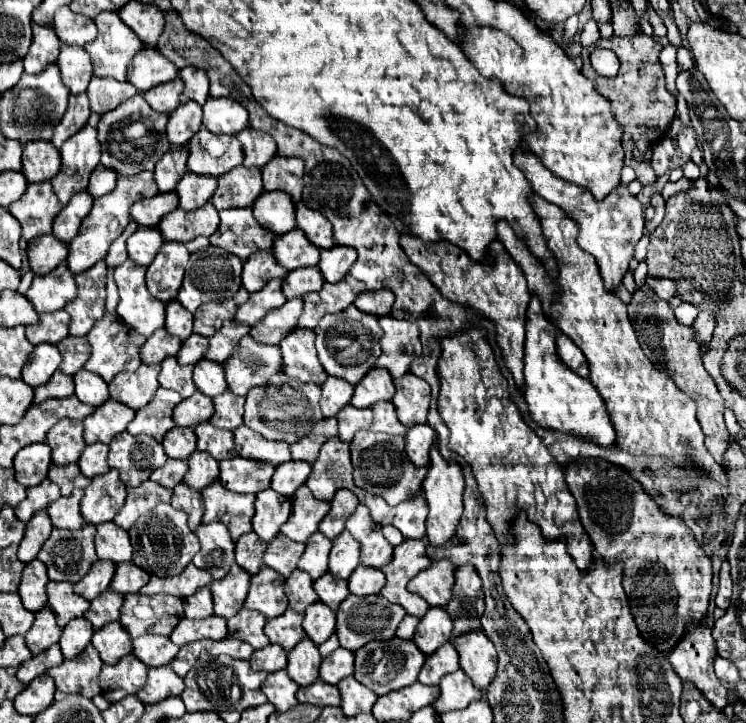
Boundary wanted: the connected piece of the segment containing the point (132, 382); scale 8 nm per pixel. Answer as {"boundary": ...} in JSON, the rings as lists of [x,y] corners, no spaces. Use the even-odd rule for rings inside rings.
{"boundary":[[[140,365],[138,371],[134,371],[134,373],[130,373],[130,371],[118,373],[110,381],[110,397],[136,411],[136,409],[148,405],[150,399],[154,397],[156,389],[158,389],[158,373],[160,373],[160,365],[156,365],[156,367]]]}

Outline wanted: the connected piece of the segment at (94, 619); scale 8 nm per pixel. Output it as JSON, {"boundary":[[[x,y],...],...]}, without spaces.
{"boundary":[[[108,589],[106,593],[102,593],[94,601],[90,601],[90,609],[84,613],[84,617],[94,625],[94,629],[100,629],[102,625],[106,625],[110,621],[120,619],[122,605],[124,605],[124,595]]]}

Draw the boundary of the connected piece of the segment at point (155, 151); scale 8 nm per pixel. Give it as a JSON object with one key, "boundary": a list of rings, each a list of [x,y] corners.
{"boundary":[[[140,93],[124,101],[116,109],[104,113],[98,123],[102,165],[116,171],[118,175],[136,175],[140,171],[154,171],[156,161],[160,161],[160,157],[170,149],[170,143],[166,139],[166,121],[168,117],[156,113]]]}

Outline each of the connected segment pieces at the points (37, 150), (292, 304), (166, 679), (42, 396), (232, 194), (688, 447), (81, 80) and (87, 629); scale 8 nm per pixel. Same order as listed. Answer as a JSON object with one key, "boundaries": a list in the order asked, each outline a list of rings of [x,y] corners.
{"boundaries":[[[[32,141],[24,145],[22,173],[28,183],[50,181],[60,171],[60,151],[50,141]]],[[[290,299],[284,307],[274,309],[250,329],[250,337],[258,343],[278,345],[290,331],[296,329],[296,321],[302,313],[302,299]]],[[[170,665],[160,667],[160,669],[150,669],[148,671],[148,683],[144,689],[140,689],[138,699],[144,705],[154,705],[160,703],[172,695],[180,695],[184,691],[184,683],[176,673],[172,671]]],[[[56,371],[56,373],[48,379],[46,385],[42,385],[42,387],[36,389],[34,403],[40,405],[40,403],[46,401],[46,399],[52,399],[52,397],[70,397],[70,395],[74,395],[74,381],[72,381],[72,377],[66,375],[66,373]]],[[[244,165],[218,177],[218,189],[212,195],[212,203],[218,211],[230,207],[248,207],[262,193],[260,169],[248,169]]],[[[538,193],[530,195],[530,205],[540,219],[542,233],[548,249],[554,253],[558,263],[558,277],[552,277],[542,261],[526,247],[524,241],[506,225],[504,219],[496,221],[496,233],[502,245],[508,249],[512,259],[522,267],[530,293],[536,293],[542,301],[546,317],[568,335],[586,355],[590,363],[590,381],[600,391],[610,421],[616,429],[618,445],[632,455],[666,455],[672,457],[676,465],[684,463],[684,457],[692,457],[696,465],[708,471],[718,483],[726,485],[724,469],[714,461],[704,445],[704,433],[696,419],[696,405],[686,393],[648,361],[644,355],[636,333],[628,321],[626,305],[616,293],[604,289],[600,281],[600,269],[596,269],[596,259],[584,253],[576,245],[576,233],[580,225],[572,221],[558,205],[544,201]]],[[[62,45],[56,65],[60,67],[62,81],[72,95],[86,91],[88,81],[92,79],[92,63],[88,53],[82,47]]],[[[80,617],[76,621],[70,621],[64,627],[64,633],[58,641],[64,659],[72,659],[72,657],[80,655],[84,651],[84,647],[90,643],[92,635],[94,635],[94,629],[84,617]]]]}

